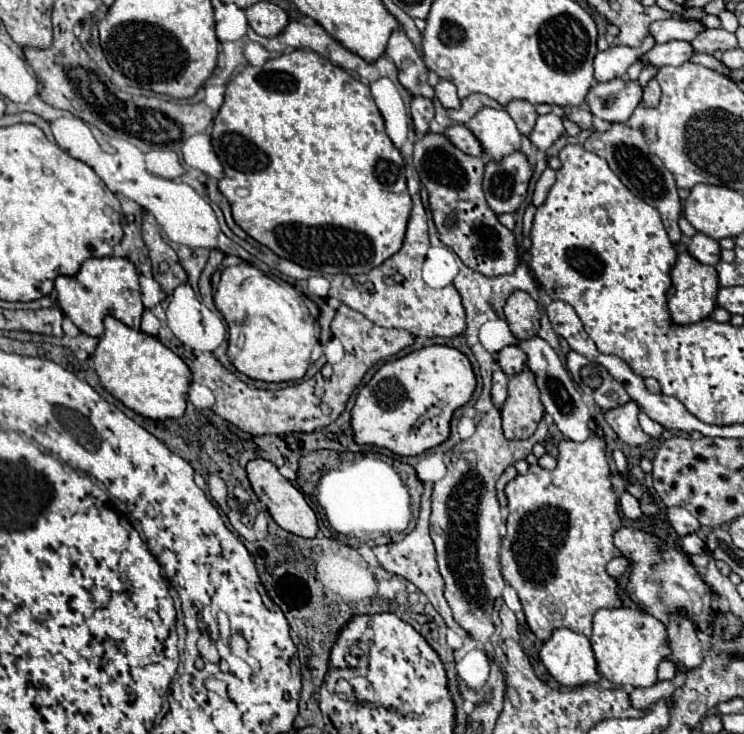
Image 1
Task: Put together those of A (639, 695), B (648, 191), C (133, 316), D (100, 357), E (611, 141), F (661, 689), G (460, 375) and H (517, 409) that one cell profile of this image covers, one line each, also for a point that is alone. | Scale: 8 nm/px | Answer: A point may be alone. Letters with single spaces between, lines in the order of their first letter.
A F
B E
C
D
G
H

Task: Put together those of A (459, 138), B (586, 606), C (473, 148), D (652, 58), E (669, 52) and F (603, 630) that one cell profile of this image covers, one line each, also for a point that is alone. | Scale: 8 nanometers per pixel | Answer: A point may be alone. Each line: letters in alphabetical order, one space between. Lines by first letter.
A C
B
D E
F

